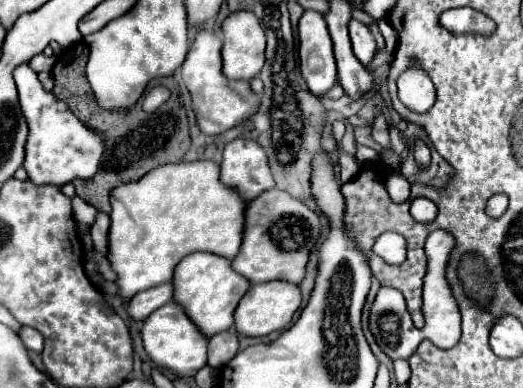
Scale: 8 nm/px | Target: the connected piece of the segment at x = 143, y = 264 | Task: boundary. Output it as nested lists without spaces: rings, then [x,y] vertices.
[[[181,161],[181,163],[171,163],[171,165],[161,165],[157,169],[153,169],[149,175],[145,175],[145,179],[139,179],[137,183],[125,183],[117,189],[111,191],[111,227],[109,227],[109,251],[107,251],[107,259],[111,263],[111,269],[117,273],[117,287],[119,287],[119,295],[121,299],[129,301],[135,293],[139,291],[145,291],[149,287],[155,287],[155,285],[161,285],[161,283],[169,283],[171,277],[173,277],[173,269],[175,265],[185,257],[185,255],[191,255],[191,253],[197,253],[197,251],[205,251],[205,253],[213,253],[213,255],[219,255],[219,257],[225,257],[225,259],[233,259],[233,255],[237,255],[237,247],[241,245],[241,223],[243,223],[243,209],[245,209],[245,201],[229,187],[225,187],[221,181],[219,181],[219,165],[213,163],[213,161],[193,161],[193,163],[187,163],[187,161]]]

